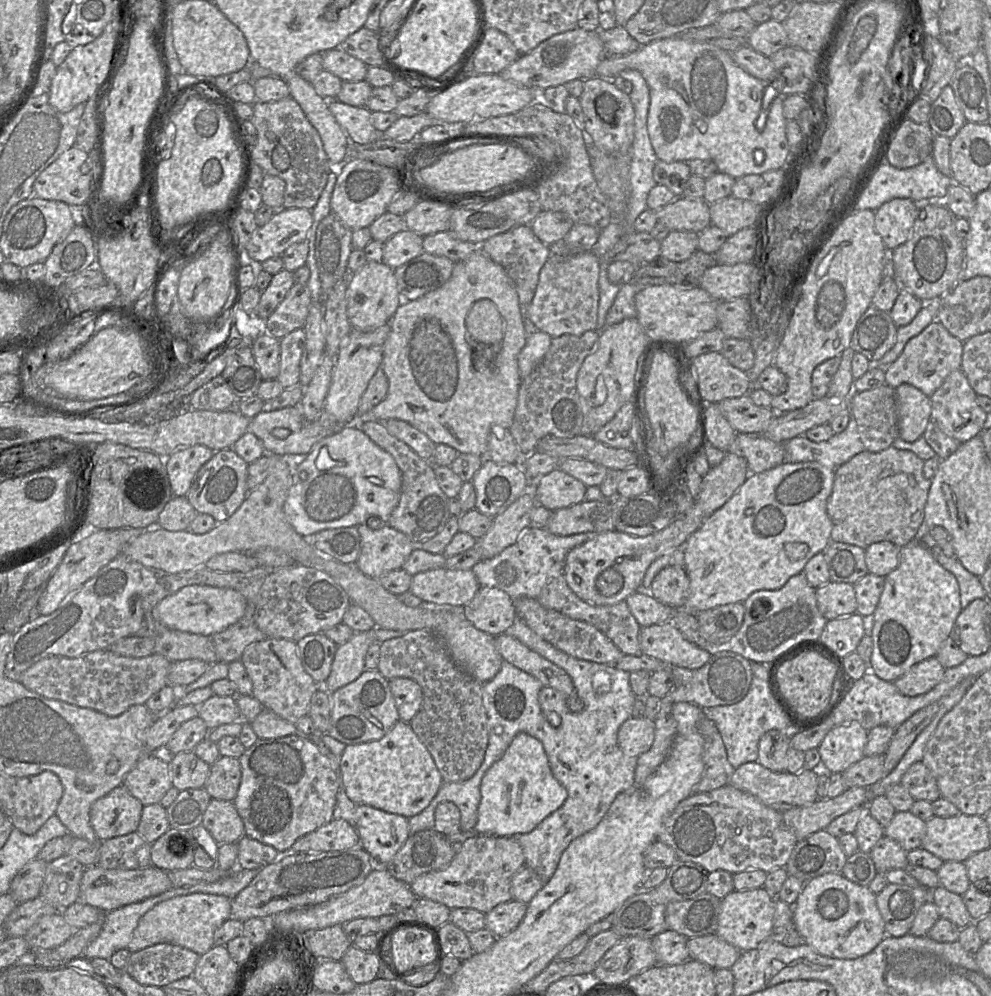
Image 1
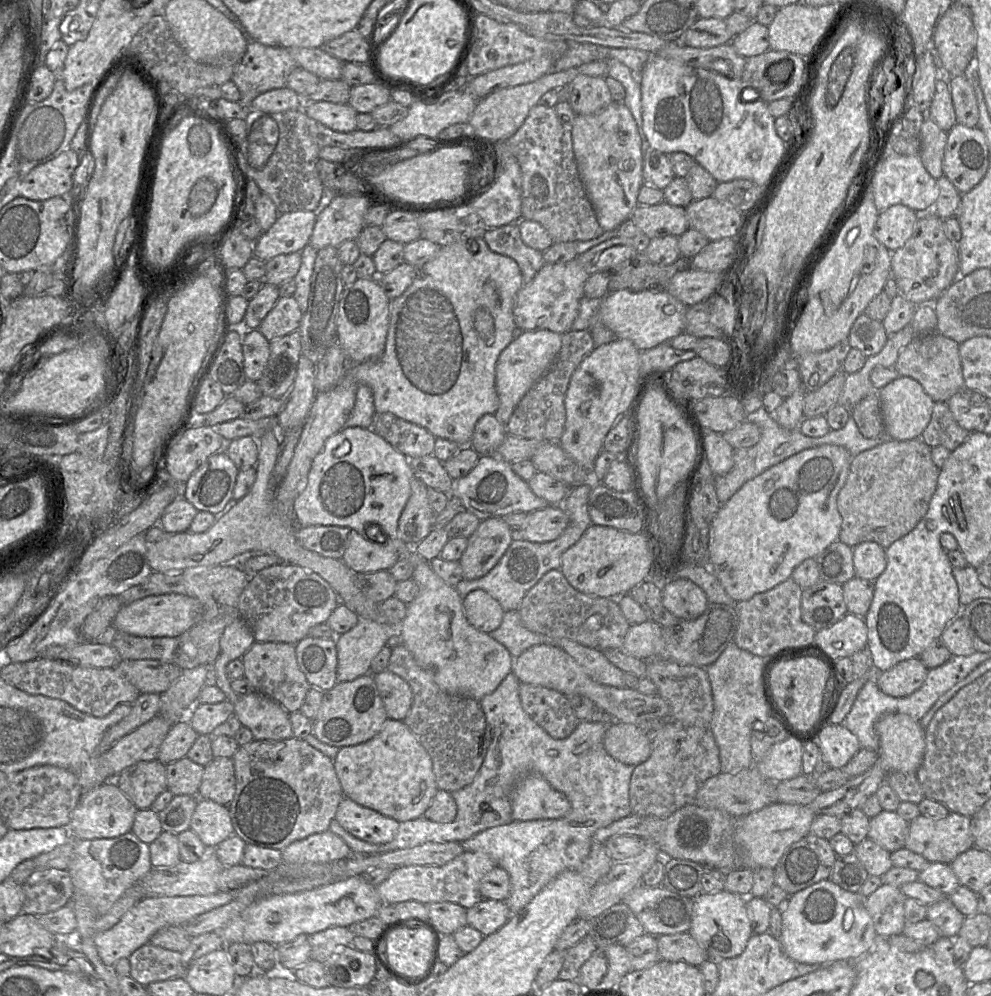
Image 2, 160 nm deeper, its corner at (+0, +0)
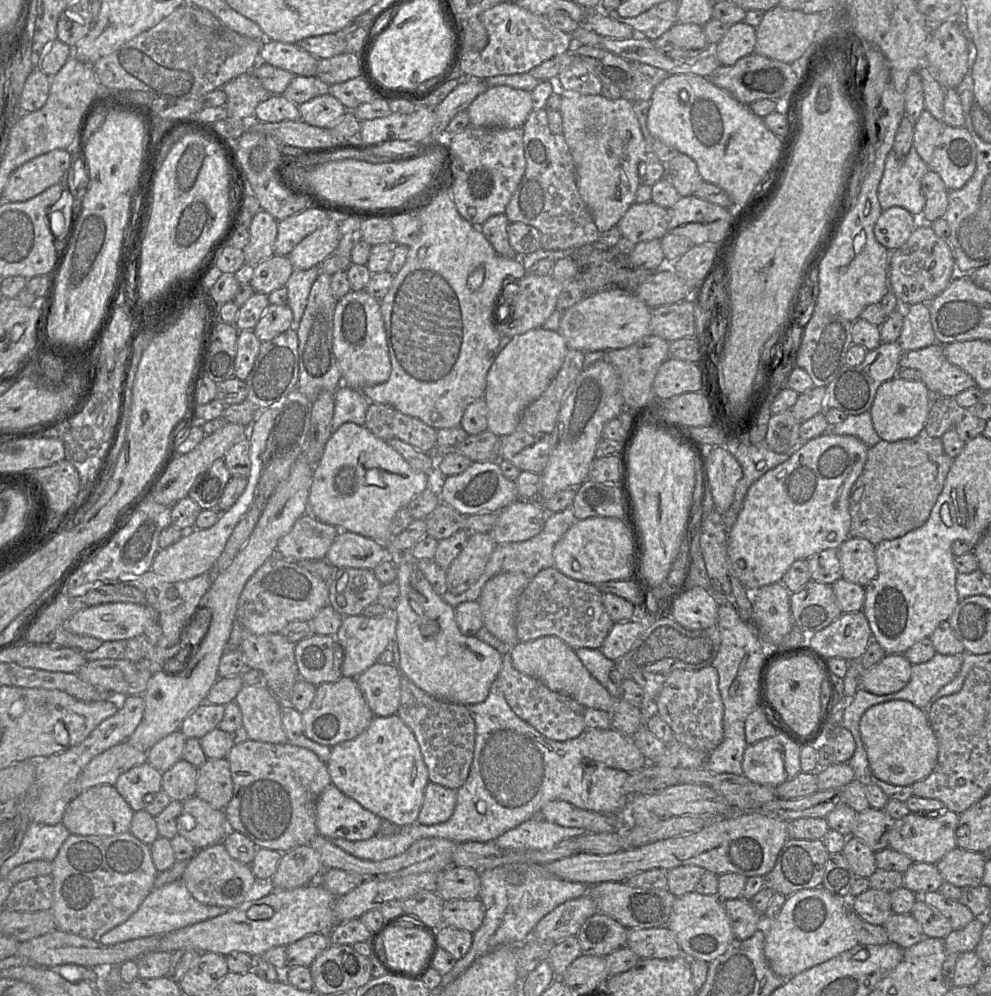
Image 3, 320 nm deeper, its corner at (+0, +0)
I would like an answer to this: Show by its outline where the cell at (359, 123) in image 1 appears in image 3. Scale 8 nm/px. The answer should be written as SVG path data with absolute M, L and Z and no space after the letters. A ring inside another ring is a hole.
M324 94L299 105L299 111L301 119L309 125L332 129L347 109L333 95Z

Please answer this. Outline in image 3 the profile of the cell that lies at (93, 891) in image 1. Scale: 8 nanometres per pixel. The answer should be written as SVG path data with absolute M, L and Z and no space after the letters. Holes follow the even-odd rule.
M223 843L196 851L187 862L181 880L199 902L224 908L234 908L255 893L256 877L250 865L234 860L228 854Z

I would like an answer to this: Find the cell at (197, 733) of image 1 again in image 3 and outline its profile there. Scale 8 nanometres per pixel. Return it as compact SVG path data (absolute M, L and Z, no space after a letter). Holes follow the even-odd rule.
M177 730L157 742L147 751L147 763L165 772L182 759L187 738Z

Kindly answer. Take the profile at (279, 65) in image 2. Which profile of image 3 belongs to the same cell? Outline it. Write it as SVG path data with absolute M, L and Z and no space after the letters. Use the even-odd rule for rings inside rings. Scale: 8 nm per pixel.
M252 71L239 75L221 88L227 95L225 108L228 117L244 121L255 119L255 109L258 104L273 95Z

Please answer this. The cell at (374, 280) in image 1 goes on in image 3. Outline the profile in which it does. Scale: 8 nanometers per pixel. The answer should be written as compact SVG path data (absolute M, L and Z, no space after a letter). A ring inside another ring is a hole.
M351 290L338 300L333 321L333 351L341 372L342 385L361 390L389 379L391 360L380 300L366 290Z

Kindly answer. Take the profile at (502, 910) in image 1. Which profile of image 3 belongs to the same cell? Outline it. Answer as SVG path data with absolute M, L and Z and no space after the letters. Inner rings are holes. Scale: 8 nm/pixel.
M478 898L443 902L443 925L474 933L483 923L484 917L485 908Z

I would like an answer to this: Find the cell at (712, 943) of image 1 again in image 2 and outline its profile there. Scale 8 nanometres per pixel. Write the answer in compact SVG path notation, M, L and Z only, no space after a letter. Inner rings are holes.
M688 932L658 936L657 946L661 960L681 961L698 967L709 959L706 952Z

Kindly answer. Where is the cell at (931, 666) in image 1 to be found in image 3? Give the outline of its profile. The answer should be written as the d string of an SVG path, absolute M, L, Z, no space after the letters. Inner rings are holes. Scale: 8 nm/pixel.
M885 654L876 664L862 669L861 687L874 695L887 695L903 689L911 677L912 664L904 654Z

